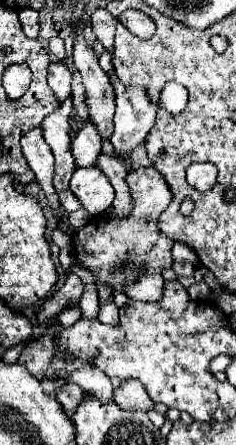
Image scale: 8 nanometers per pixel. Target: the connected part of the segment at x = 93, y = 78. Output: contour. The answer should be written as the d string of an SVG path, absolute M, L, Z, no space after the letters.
M75 37L73 61L83 77L89 121L97 127L103 139L109 139L113 133L113 111L115 111L115 93L111 89L107 73L99 67L95 51L87 45L83 37Z

